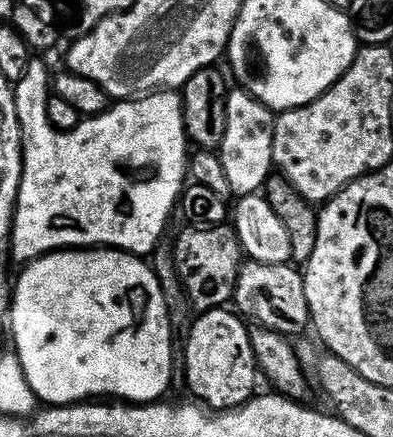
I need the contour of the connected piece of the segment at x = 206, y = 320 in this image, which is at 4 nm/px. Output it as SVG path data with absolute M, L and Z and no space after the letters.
M212 309L202 312L198 318L199 320L196 323L192 322L190 324L185 335L187 344L183 347L183 371L187 374L188 389L196 395L192 396L215 411L226 411L228 407L237 407L240 403L247 402L256 390L254 387L255 375L257 379L257 368L249 331L244 320L231 309Z

